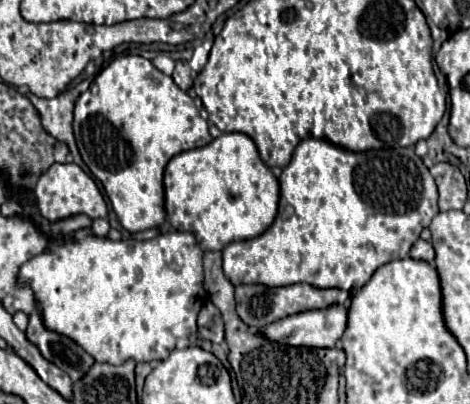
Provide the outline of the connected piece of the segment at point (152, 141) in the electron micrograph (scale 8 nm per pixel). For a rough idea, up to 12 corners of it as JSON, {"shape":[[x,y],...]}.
{"shape":[[140,55],[76,101],[74,135],[130,233],[166,221],[166,163],[212,141]]}

